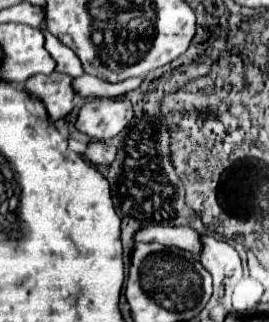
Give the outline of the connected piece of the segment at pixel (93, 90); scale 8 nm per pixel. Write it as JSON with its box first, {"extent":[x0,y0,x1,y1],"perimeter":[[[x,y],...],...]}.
{"extent":[73,74,143,98],"perimeter":[[[83,74],[81,78],[77,78],[73,82],[73,90],[79,98],[113,98],[113,96],[120,96],[137,89],[143,82],[142,77],[128,78],[119,83],[107,82],[101,78],[93,78],[89,74]]]}

